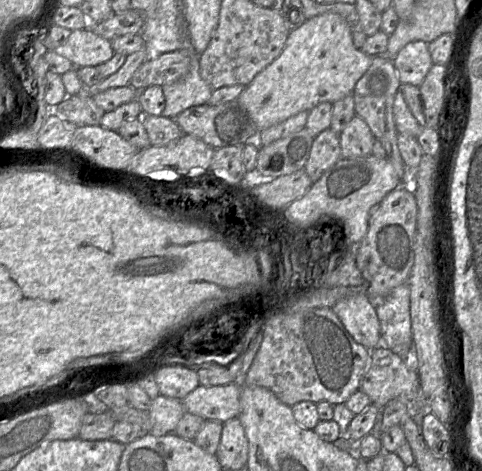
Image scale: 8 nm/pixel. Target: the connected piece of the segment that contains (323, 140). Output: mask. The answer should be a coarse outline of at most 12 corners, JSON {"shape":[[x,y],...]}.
{"shape":[[340,137],[314,138],[304,170],[315,183],[339,159]]}

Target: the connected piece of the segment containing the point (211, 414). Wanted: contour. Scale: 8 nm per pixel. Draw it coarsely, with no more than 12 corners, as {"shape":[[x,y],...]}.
{"shape":[[241,381],[199,385],[186,412],[225,423],[240,413]]}

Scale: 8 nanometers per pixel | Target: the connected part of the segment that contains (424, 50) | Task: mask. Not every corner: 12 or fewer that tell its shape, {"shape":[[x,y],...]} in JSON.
{"shape":[[408,43],[393,63],[402,84],[420,87],[433,66],[428,43]]}

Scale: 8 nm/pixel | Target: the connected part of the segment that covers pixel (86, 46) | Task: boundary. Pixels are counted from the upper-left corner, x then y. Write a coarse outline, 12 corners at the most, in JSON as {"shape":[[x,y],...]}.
{"shape":[[90,27],[72,31],[54,51],[75,69],[114,55],[110,40]]}

